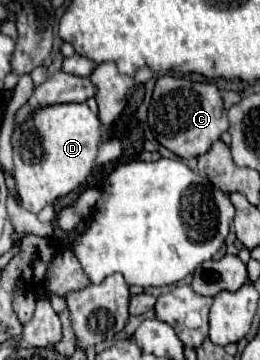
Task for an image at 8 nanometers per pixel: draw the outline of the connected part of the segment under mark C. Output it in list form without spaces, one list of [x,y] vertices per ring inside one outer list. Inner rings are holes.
[[[162,75],[154,87],[148,109],[148,125],[160,145],[182,159],[190,159],[204,155],[208,147],[220,139],[220,135],[228,129],[228,117],[222,105],[222,95],[214,83],[198,83],[182,77]]]

